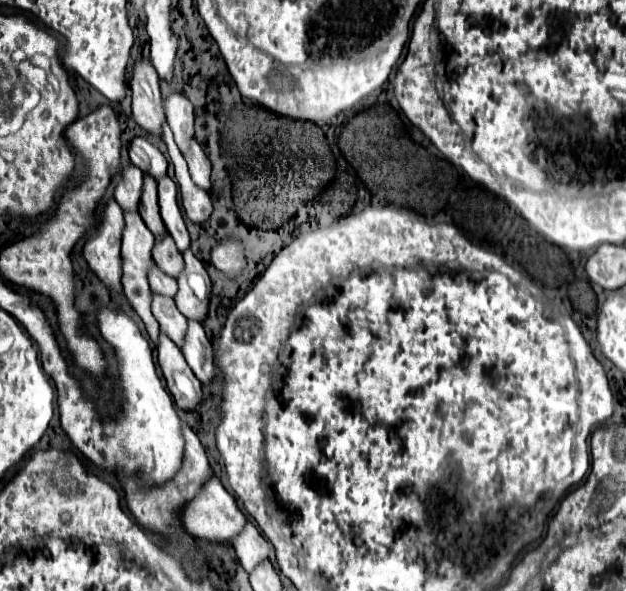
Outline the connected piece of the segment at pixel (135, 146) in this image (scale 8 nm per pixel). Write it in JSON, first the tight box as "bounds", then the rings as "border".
{"bounds":[127,135,167,179],"border":[[[143,135],[133,137],[127,151],[129,151],[131,163],[137,165],[143,173],[149,173],[155,179],[159,179],[161,175],[167,173],[167,159],[157,149],[157,145],[153,145],[147,137],[143,137]]]}

